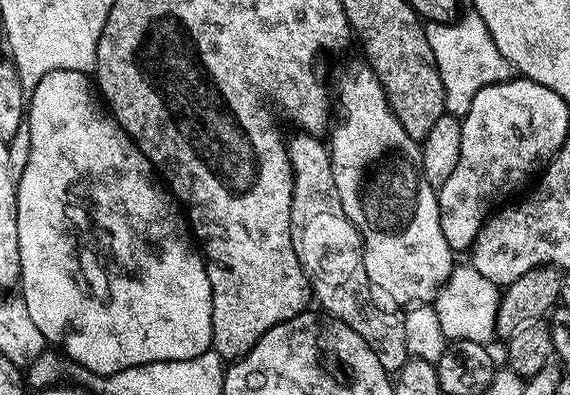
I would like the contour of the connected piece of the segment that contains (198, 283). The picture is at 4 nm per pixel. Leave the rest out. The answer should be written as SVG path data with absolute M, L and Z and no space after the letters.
M76 68L53 70L45 74L45 78L41 78L35 88L30 89L25 113L26 136L31 143L31 149L27 152L27 165L24 168L22 165L17 176L18 283L21 288L23 286L22 300L28 307L34 325L44 335L46 343L58 349L68 361L76 360L81 367L96 372L99 378L106 378L126 368L142 364L197 358L202 352L208 351L211 348L211 287L200 249L189 231L188 221L175 197L161 183L147 155L135 145L134 138L116 122L110 111L97 99L96 89L88 73L78 72Z

